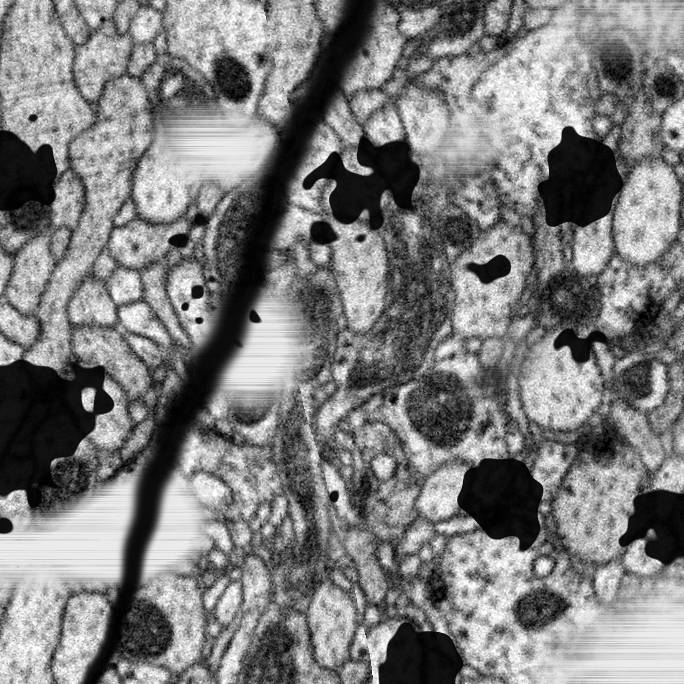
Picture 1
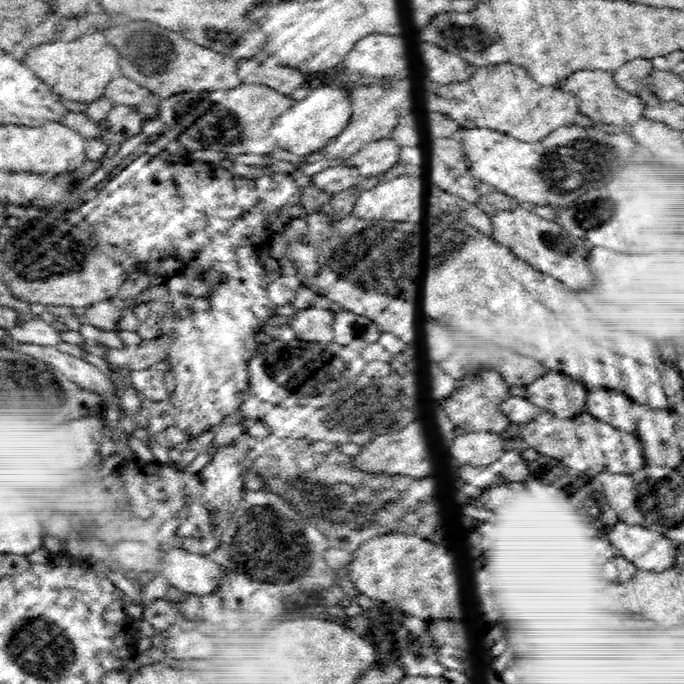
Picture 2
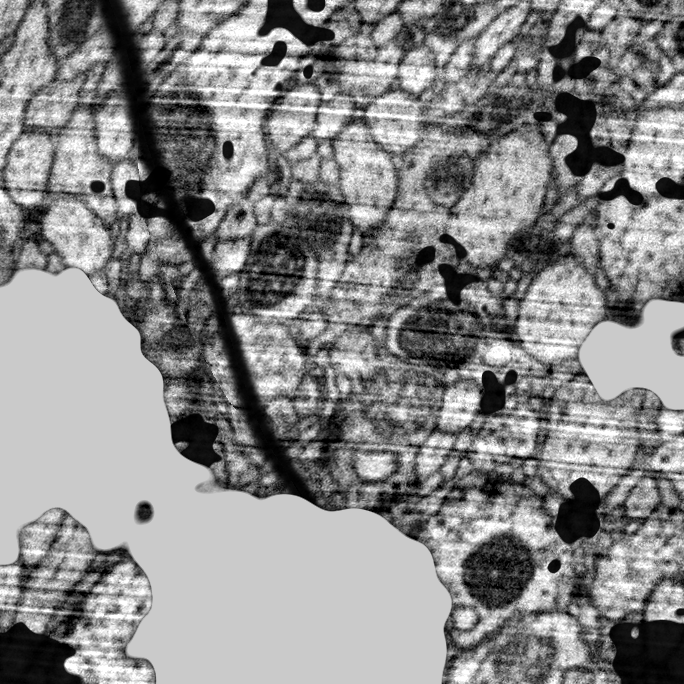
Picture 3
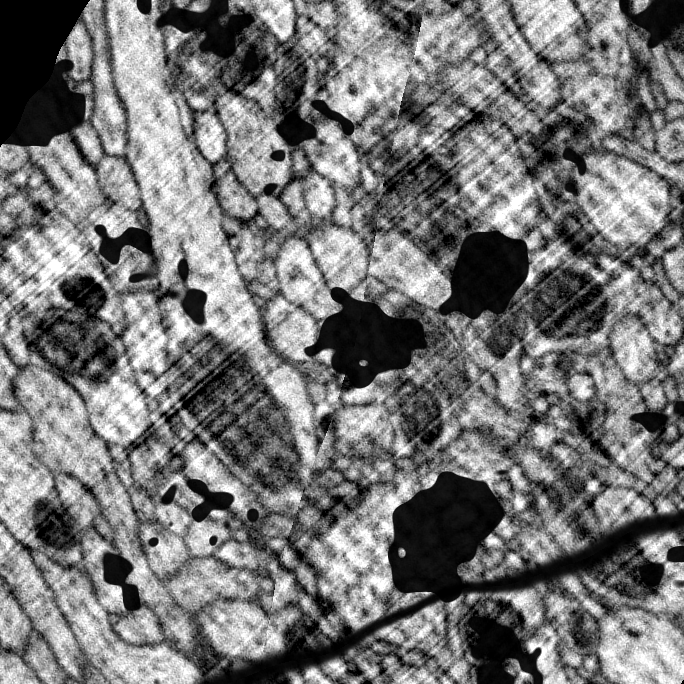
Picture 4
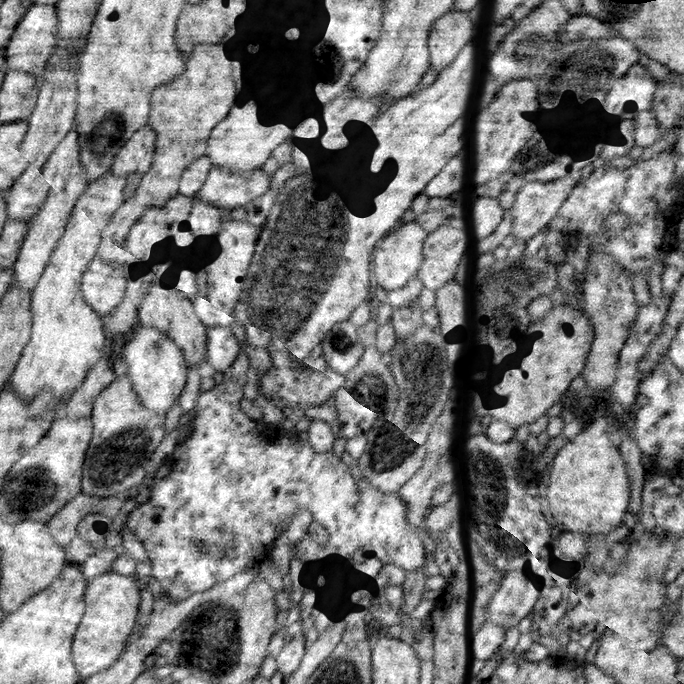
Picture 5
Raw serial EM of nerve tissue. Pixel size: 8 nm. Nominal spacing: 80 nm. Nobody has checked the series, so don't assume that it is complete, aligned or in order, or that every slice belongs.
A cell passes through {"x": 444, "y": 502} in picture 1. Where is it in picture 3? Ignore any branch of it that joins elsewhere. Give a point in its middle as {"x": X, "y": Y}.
{"x": 462, "y": 399}

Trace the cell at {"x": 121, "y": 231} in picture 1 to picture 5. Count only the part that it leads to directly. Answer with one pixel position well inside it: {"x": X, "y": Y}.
{"x": 224, "y": 190}

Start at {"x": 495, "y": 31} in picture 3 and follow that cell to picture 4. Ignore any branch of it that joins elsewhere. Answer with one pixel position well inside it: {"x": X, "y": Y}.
{"x": 330, "y": 151}

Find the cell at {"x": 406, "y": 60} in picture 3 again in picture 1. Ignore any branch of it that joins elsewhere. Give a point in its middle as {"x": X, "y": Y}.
{"x": 385, "y": 131}

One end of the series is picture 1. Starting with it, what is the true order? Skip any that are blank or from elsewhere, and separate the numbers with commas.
1, 4, 5, 2, 3

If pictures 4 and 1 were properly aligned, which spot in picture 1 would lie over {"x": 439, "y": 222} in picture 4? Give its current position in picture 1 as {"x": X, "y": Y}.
{"x": 421, "y": 260}

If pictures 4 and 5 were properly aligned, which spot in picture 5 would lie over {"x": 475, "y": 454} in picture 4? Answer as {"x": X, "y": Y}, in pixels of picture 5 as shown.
{"x": 377, "y": 517}

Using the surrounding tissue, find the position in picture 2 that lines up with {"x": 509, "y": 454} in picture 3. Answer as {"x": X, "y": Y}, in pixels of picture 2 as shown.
{"x": 160, "y": 633}

